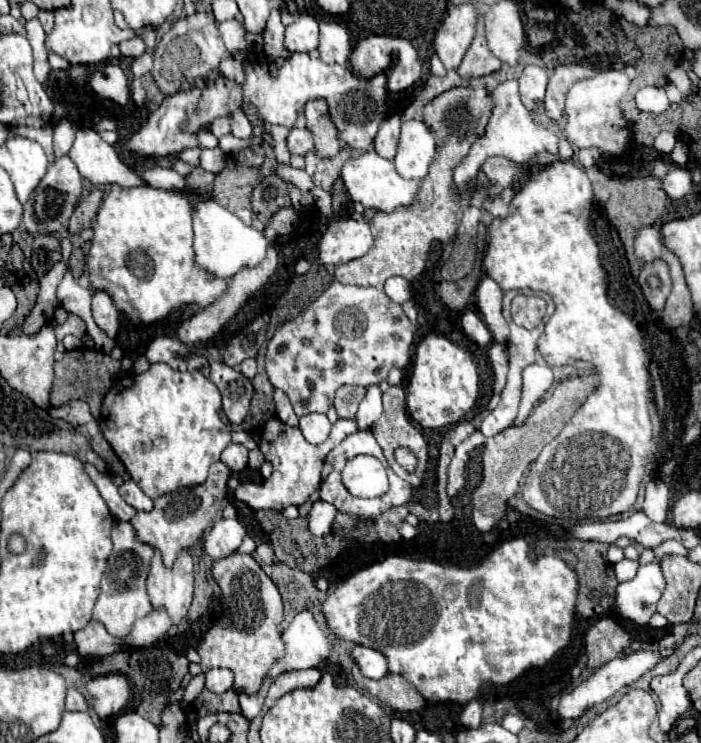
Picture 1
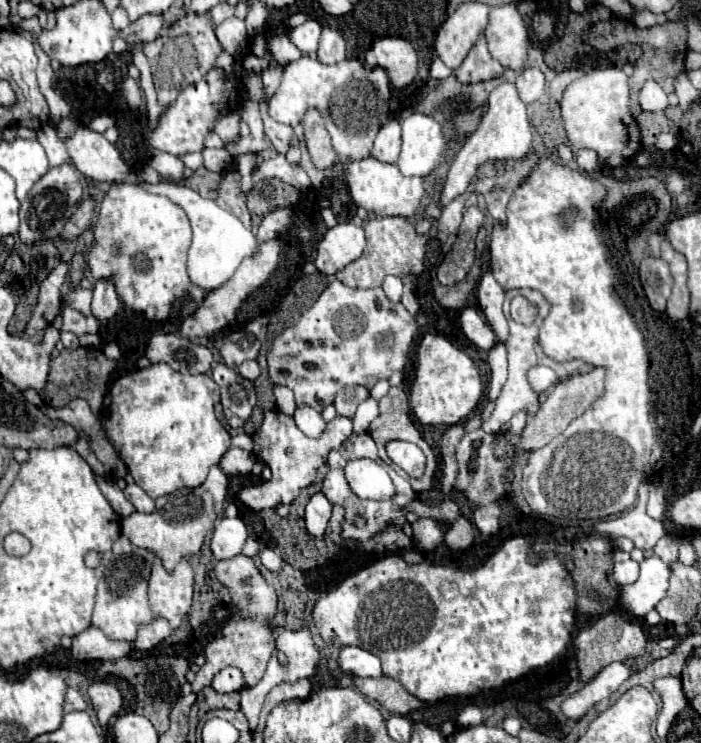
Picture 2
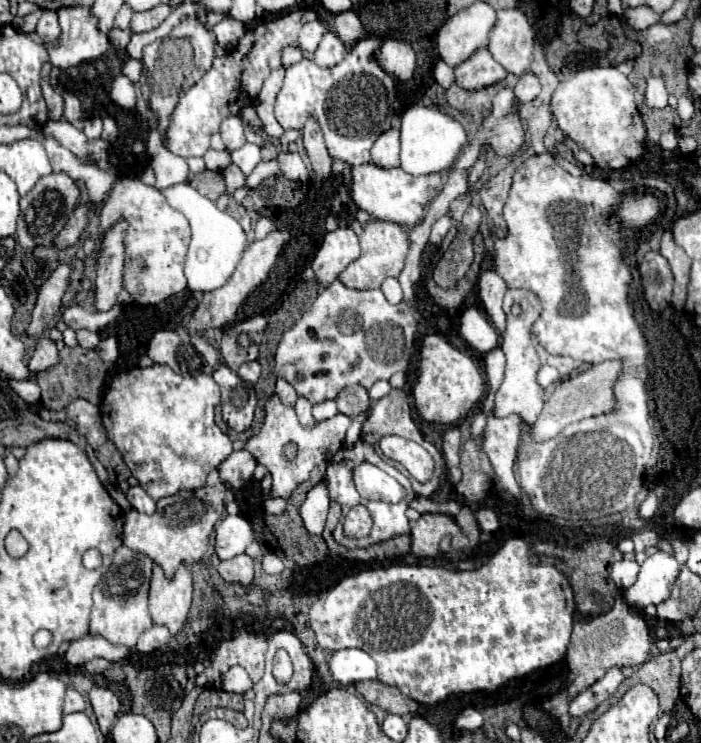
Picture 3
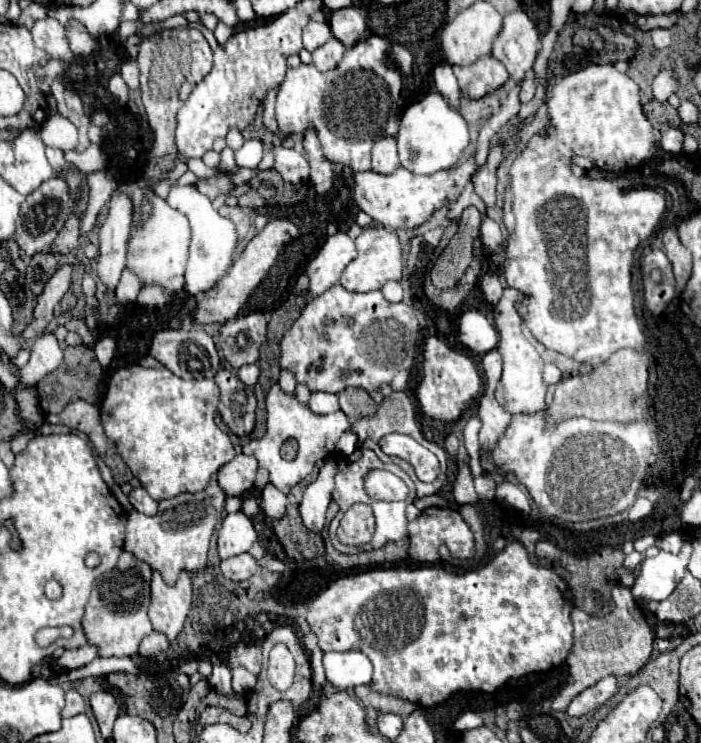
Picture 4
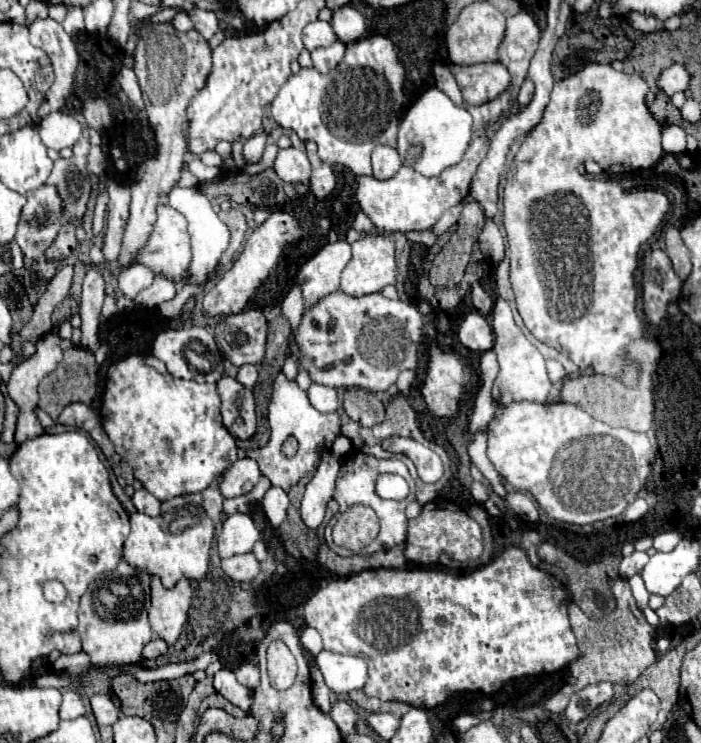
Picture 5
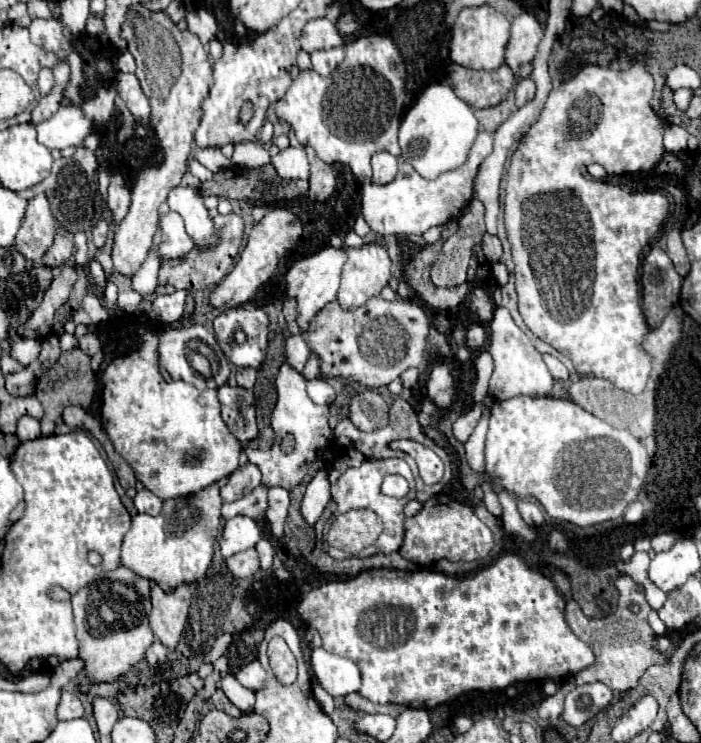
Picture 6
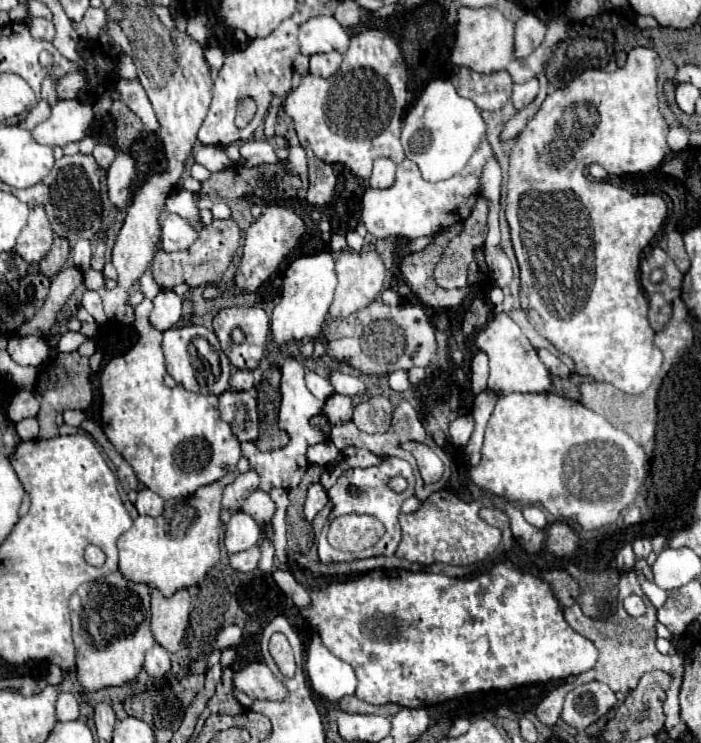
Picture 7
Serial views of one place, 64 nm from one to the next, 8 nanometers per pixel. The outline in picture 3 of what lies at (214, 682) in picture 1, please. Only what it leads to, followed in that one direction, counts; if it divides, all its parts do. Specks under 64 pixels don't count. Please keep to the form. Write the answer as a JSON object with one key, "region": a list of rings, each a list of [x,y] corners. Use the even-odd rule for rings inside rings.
{"region":[[[232,666],[220,678],[220,688],[226,690],[226,692],[238,692],[238,694],[242,694],[250,686],[252,686],[252,680],[248,678],[248,674],[244,672],[244,668],[240,668],[240,666]]]}

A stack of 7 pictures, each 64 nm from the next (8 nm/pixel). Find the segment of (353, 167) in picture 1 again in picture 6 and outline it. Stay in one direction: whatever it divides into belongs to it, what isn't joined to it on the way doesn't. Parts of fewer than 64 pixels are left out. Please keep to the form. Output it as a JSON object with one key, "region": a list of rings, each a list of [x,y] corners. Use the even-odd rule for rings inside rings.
{"region":[[[480,132],[476,142],[470,148],[468,160],[450,172],[444,172],[436,180],[422,178],[410,164],[400,164],[398,176],[388,184],[362,184],[362,216],[366,218],[372,232],[380,236],[390,234],[424,234],[436,224],[458,218],[460,212],[472,200],[472,182],[478,172],[480,162],[492,152],[492,136],[488,132]]]}

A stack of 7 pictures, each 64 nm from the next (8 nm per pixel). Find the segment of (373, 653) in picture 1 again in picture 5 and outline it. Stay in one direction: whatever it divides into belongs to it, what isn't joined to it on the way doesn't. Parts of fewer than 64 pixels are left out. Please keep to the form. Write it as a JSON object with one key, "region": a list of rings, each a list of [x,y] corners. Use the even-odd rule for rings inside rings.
{"region":[[[322,650],[316,656],[316,664],[328,688],[336,694],[348,694],[356,688],[364,688],[368,680],[368,664],[360,656],[346,656]]]}

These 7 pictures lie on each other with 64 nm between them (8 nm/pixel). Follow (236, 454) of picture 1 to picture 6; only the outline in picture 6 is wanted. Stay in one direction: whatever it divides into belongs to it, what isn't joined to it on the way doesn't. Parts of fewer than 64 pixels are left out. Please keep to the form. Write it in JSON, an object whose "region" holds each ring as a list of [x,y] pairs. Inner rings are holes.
{"region":[[[248,462],[246,466],[236,468],[228,476],[228,482],[220,488],[220,494],[222,494],[224,502],[232,502],[232,500],[238,500],[240,496],[252,492],[258,484],[260,484],[260,470],[256,464]]]}

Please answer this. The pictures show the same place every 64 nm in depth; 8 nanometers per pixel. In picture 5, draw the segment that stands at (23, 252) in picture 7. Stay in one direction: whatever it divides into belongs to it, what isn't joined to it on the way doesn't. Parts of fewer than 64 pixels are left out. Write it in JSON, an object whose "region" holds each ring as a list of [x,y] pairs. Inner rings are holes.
{"region":[[[44,184],[28,194],[28,202],[22,208],[18,230],[14,240],[22,248],[24,256],[38,260],[54,242],[64,218],[62,198],[52,184]]]}

